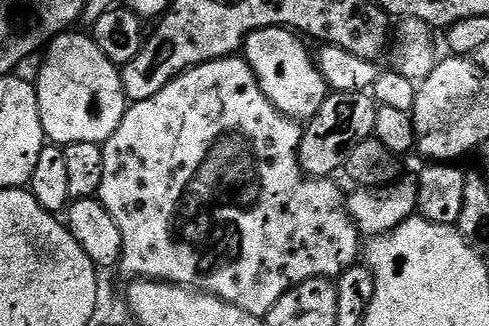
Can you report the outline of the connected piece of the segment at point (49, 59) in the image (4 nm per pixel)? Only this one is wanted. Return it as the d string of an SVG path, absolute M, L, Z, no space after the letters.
M66 31L60 37L54 37L43 53L41 73L35 82L37 98L39 99L39 115L43 123L43 131L50 142L62 147L71 143L95 143L101 145L113 134L115 127L123 119L127 102L123 83L121 82L121 69L99 51L92 36L85 37L78 31Z

